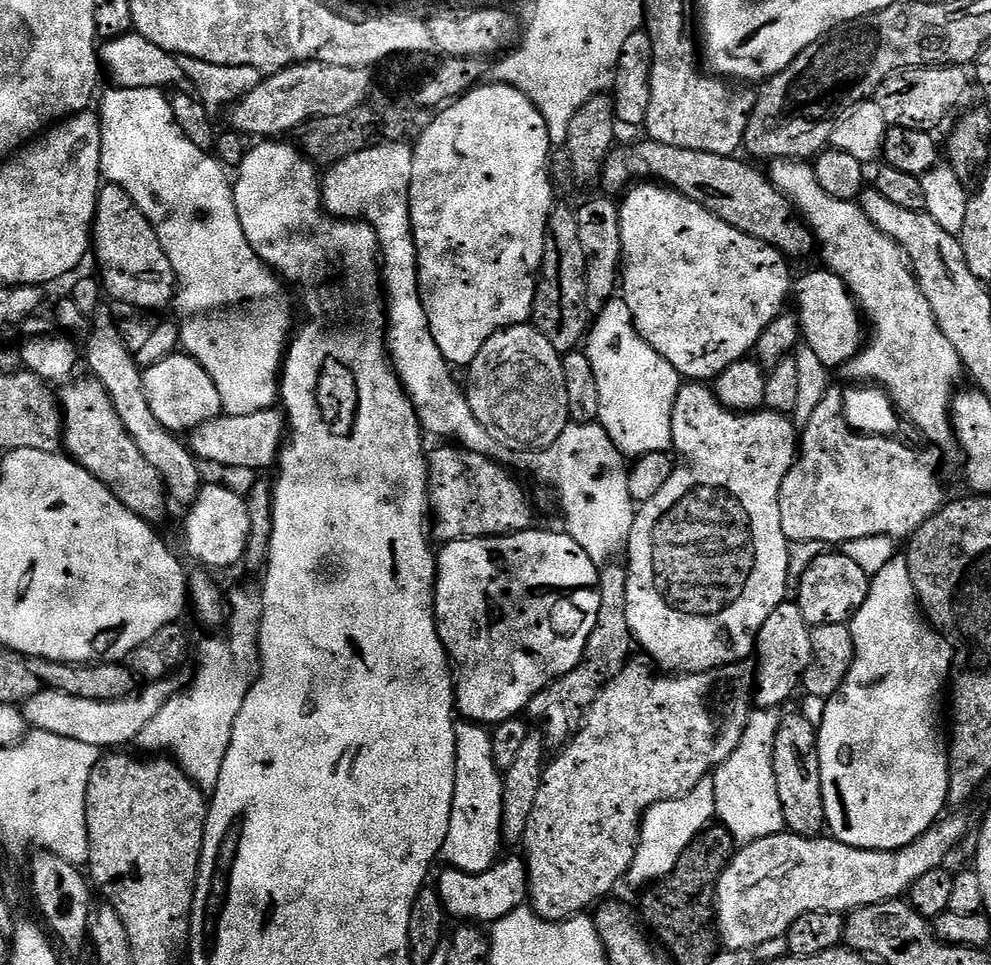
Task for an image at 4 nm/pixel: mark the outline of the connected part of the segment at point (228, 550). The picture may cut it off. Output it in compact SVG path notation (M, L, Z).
M205 483L199 498L187 509L188 517L184 520L184 540L188 543L188 552L192 556L233 556L236 562L243 561L246 542L250 534L250 514L245 497L220 484Z

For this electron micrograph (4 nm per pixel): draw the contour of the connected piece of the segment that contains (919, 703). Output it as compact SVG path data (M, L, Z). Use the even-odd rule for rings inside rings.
M898 554L876 576L871 577L868 585L866 602L850 621L856 657L842 682L842 686L834 695L827 697L824 717L818 720L818 735L820 738L820 769L822 770L822 802L824 803L824 818L831 839L842 842L846 846L865 848L866 850L882 850L897 852L914 842L941 819L948 804L948 746L945 737L940 737L940 724L936 721L936 707L940 704L940 691L945 691L952 674L952 647L947 640L928 623L922 615L922 609L916 598L914 582L910 578L907 559Z

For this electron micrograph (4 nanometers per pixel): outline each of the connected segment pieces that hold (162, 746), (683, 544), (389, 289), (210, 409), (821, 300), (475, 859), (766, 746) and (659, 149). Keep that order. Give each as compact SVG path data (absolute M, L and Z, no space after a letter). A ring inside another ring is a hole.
M236 588L226 596L226 627L224 636L212 634L209 640L200 644L200 669L192 676L188 688L180 693L169 695L166 706L158 710L158 715L142 729L142 734L134 741L144 754L167 754L175 760L177 768L185 772L200 791L211 794L218 786L218 774L222 774L222 762L226 762L226 750L230 750L230 738L234 734L234 722L246 694L260 677L260 619L264 605L261 597L252 588Z
M684 382L674 402L672 411L672 448L675 455L684 461L677 463L670 474L670 482L662 486L662 490L650 502L639 505L636 521L630 530L630 538L626 549L626 567L628 569L628 585L626 586L626 618L630 622L633 641L640 644L652 655L653 665L661 664L668 674L695 674L711 672L715 669L736 664L739 660L749 659L756 647L756 637L760 635L762 626L779 604L785 603L788 592L788 548L790 542L782 534L782 514L778 510L778 498L782 478L798 455L798 431L787 415L761 410L759 412L732 412L718 402L715 391L704 382Z
M381 142L358 154L350 154L342 162L331 165L322 176L322 199L324 207L337 218L362 218L376 231L382 253L382 288L386 293L386 343L392 368L396 372L405 394L416 408L416 417L427 432L472 432L478 425L468 405L468 397L456 385L452 377L453 365L438 350L434 334L430 334L430 322L422 306L418 290L418 254L410 222L410 178L412 177L412 148L404 142Z
M187 354L167 356L156 364L147 365L143 369L143 373L146 402L150 404L150 411L154 414L154 418L158 418L158 422L162 424L167 432L191 434L198 426L202 426L213 420L215 416L221 415L222 409L218 398L218 386L214 386L210 374L206 374L206 370L202 370L202 366L193 356Z
M819 270L812 272L800 284L800 293L796 300L800 303L798 317L801 329L805 333L812 332L810 344L817 350L829 348L833 356L827 357L826 363L829 369L839 369L841 365L852 359L862 347L860 338L860 322L862 313L857 303L848 295L848 287L833 272Z
M475 722L456 724L456 777L454 778L454 802L450 810L450 830L444 844L440 847L440 856L449 864L449 869L465 876L477 876L497 863L496 851L502 848L500 835L500 815L502 814L502 770L494 762L492 733L485 725Z
M756 708L746 722L742 742L716 769L714 782L715 819L730 833L737 845L753 844L785 831L782 802L778 802L778 782L774 778L774 742L781 713L775 708Z
M641 140L641 144L633 148L616 146L606 157L598 179L599 186L608 191L605 193L620 194L637 182L655 182L690 198L690 202L698 202L698 206L710 210L710 214L722 218L722 222L734 226L734 230L742 230L742 234L750 234L750 238L758 238L777 248L785 258L808 256L811 252L813 255L817 243L811 228L771 179L751 168L756 166L743 164L736 156L706 154L706 150L682 150L682 146L662 146L662 142Z

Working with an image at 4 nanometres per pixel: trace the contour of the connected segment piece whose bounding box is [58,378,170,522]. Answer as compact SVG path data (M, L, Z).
M95 378L87 379L73 379L59 389L58 405L64 421L63 451L91 476L98 478L98 482L105 484L126 510L146 521L157 522L170 505L162 478L158 470L142 458L142 450L134 446L134 438L130 438L126 426L122 426L122 418L118 418L110 394L106 394Z

